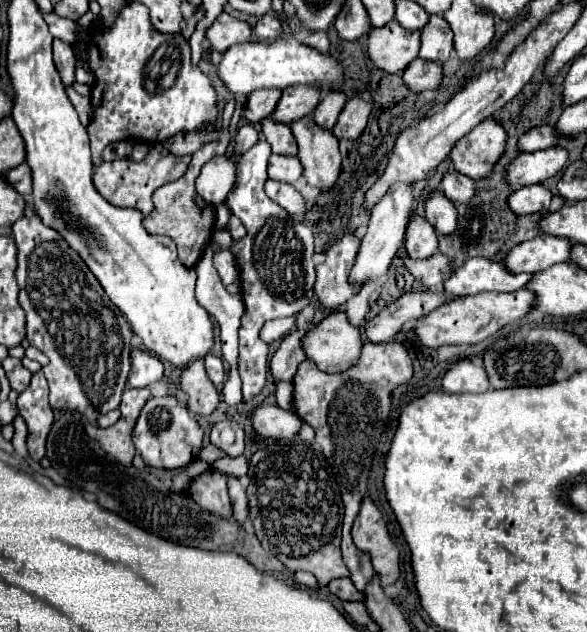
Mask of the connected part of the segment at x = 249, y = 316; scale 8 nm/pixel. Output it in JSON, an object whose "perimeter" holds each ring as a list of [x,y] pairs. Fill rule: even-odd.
{"perimeter":[[[264,138],[258,140],[256,146],[252,146],[240,160],[238,164],[238,174],[236,174],[236,184],[232,192],[226,198],[226,206],[230,208],[232,214],[242,218],[242,224],[246,226],[246,236],[242,240],[234,240],[230,246],[230,252],[234,254],[240,270],[240,288],[242,288],[242,300],[244,300],[244,316],[242,316],[242,326],[240,326],[240,376],[242,376],[242,390],[244,390],[244,400],[250,400],[258,396],[264,386],[266,386],[266,376],[268,376],[268,350],[270,346],[260,340],[260,328],[264,326],[266,320],[274,318],[286,318],[298,314],[306,304],[314,300],[314,234],[312,228],[302,224],[296,218],[290,218],[290,214],[280,208],[276,202],[272,202],[266,192],[264,192],[264,182],[266,182],[266,166],[270,158],[270,148]]]}

